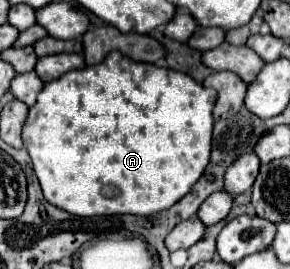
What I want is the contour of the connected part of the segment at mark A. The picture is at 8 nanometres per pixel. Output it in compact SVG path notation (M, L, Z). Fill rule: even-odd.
M113 51L105 57L103 63L99 65L87 65L83 69L73 69L69 73L65 73L63 77L59 77L57 81L49 81L45 83L43 91L37 97L37 103L29 109L27 121L23 125L23 143L31 155L33 161L33 171L41 183L43 195L45 199L63 209L69 211L71 215L79 215L79 217L95 217L95 215L123 215L123 213L131 213L131 215L153 215L159 211L169 209L171 205L175 205L183 195L189 193L189 189L197 183L197 179L203 175L207 163L209 163L209 155L211 155L211 135L213 135L213 105L217 99L217 91L203 87L201 83L197 83L193 77L189 77L187 73L181 71L173 71L167 67L157 67L153 63L141 63L141 61L133 61L129 57L125 57L119 51Z

